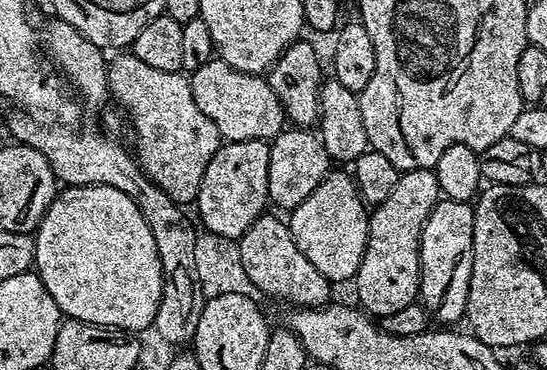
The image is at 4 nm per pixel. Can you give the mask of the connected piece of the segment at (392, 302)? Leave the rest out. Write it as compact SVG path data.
M408 169L399 176L392 195L373 206L364 259L352 285L358 288L357 304L367 314L381 319L419 300L420 239L426 217L440 200L433 169Z

